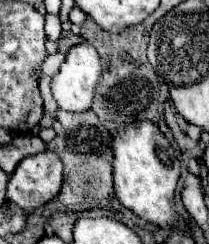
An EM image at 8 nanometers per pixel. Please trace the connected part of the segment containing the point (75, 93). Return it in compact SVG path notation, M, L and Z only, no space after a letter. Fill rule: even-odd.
M82 42L66 52L58 74L52 78L52 94L62 110L84 112L92 108L94 86L102 74L98 52Z

